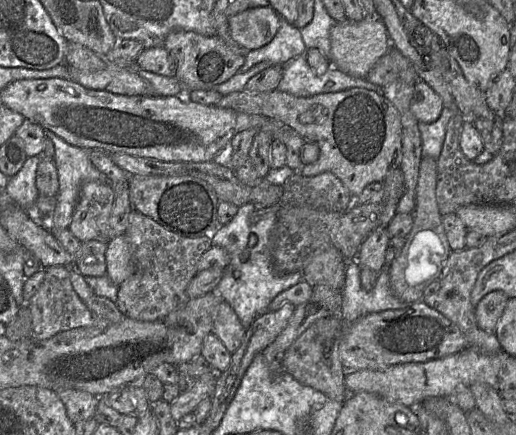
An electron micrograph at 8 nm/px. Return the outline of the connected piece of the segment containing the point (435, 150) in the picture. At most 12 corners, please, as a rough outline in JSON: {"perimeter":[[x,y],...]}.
{"perimeter":[[444,106],[435,122],[419,122],[423,157],[438,159],[458,111]]}

